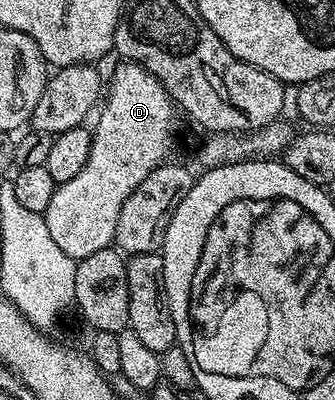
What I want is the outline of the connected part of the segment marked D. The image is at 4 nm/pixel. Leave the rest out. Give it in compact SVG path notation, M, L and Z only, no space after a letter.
M127 60L120 64L113 69L113 82L108 82L107 96L96 114L93 150L83 171L57 186L55 195L51 195L51 207L43 214L51 239L76 262L114 244L119 211L123 211L127 195L168 158L165 156L173 141L175 106L169 94L142 65Z

